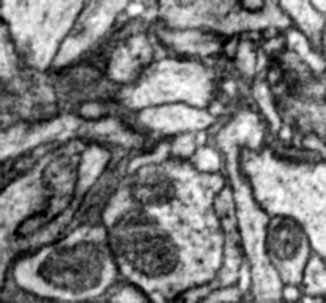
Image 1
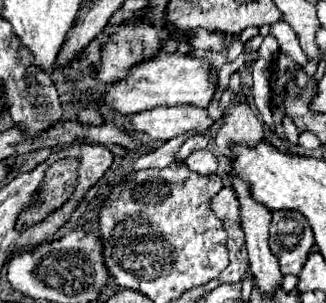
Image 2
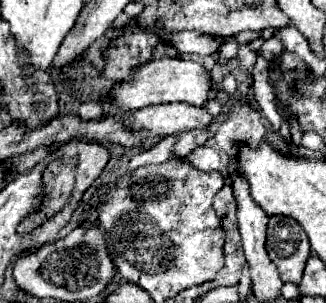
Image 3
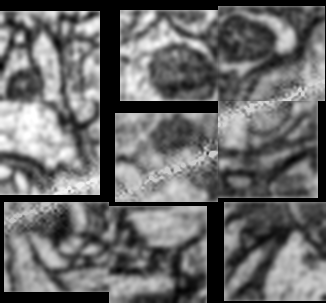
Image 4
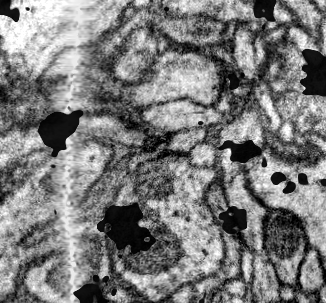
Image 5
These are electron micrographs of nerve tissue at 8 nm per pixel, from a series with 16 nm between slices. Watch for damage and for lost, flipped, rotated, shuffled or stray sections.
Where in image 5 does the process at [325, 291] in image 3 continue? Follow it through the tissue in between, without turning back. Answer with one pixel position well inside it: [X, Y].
[312, 277]

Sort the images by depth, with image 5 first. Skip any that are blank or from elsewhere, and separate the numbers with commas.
5, 1, 3, 2, 4

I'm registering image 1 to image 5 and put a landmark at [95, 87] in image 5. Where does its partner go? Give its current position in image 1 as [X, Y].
[99, 91]

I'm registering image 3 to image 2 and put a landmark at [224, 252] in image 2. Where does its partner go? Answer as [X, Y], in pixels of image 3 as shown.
[220, 253]

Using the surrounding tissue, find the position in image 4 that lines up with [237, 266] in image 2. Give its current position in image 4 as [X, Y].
[73, 56]

